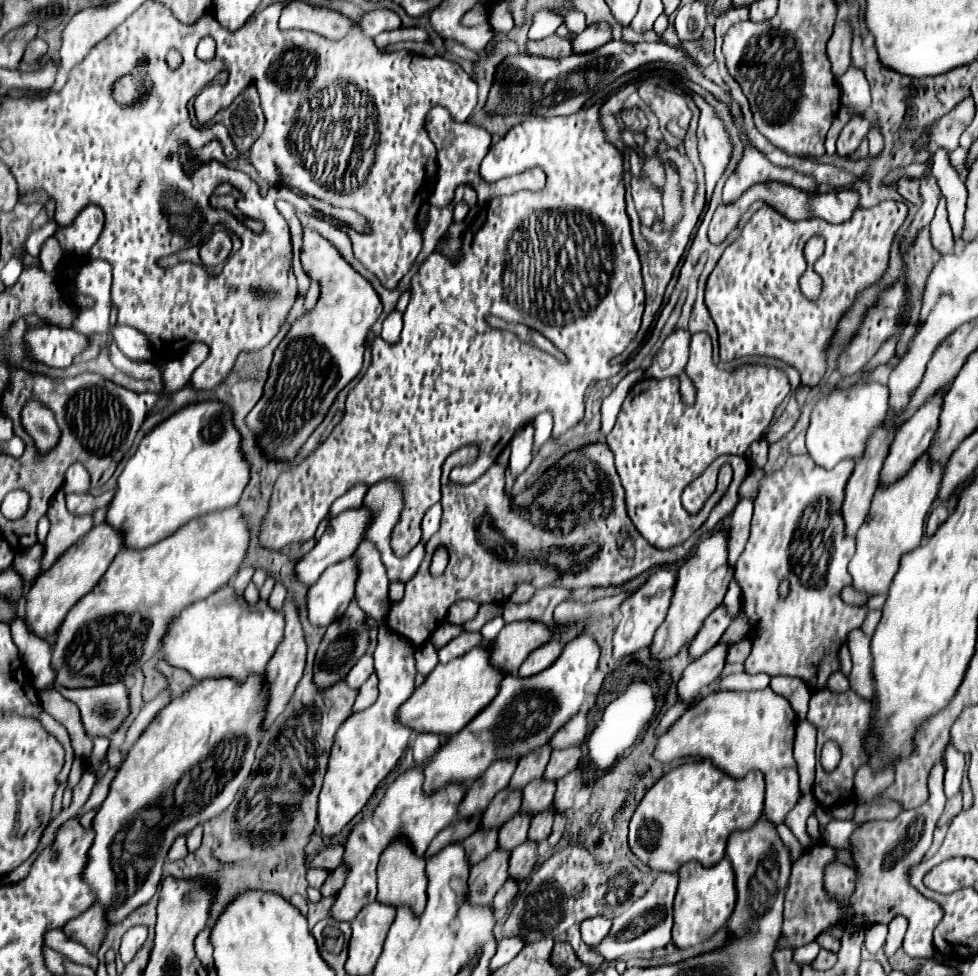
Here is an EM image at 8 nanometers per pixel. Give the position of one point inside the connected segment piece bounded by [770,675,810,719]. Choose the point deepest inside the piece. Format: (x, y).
(795, 690)

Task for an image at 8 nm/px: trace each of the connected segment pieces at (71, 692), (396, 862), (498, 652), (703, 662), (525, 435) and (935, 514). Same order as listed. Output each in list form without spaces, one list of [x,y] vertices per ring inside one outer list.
[[[114,683],[114,685],[96,685],[96,687],[88,687],[88,689],[64,689],[58,687],[58,691],[62,693],[62,697],[66,697],[68,701],[76,703],[80,713],[82,713],[82,725],[86,729],[86,733],[90,737],[112,737],[120,725],[124,723],[124,719],[130,715],[130,697],[128,697],[128,689],[124,683]]]
[[[404,839],[394,841],[382,853],[376,869],[378,888],[376,901],[390,907],[410,907],[414,915],[420,915],[426,907],[426,885],[428,885],[424,867],[426,867],[426,861],[418,857]]]
[[[516,621],[516,623],[508,623],[498,633],[498,637],[488,643],[488,645],[492,645],[490,663],[492,663],[492,667],[496,667],[500,671],[516,673],[518,667],[520,667],[520,663],[528,657],[528,653],[534,651],[536,647],[540,647],[540,643],[546,643],[548,639],[550,639],[550,631],[542,623],[536,623],[536,621]]]
[[[716,645],[700,659],[694,659],[678,681],[678,701],[692,701],[700,695],[702,687],[708,687],[722,671],[726,659],[726,645]]]
[[[528,423],[520,431],[516,431],[516,435],[510,443],[510,449],[512,449],[510,473],[512,473],[512,477],[518,477],[520,473],[524,473],[532,461],[532,433],[534,433],[534,427],[532,427],[532,423]]]
[[[938,505],[936,509],[932,509],[928,523],[926,523],[926,537],[932,537],[936,533],[936,529],[948,519],[948,515],[950,515],[950,511],[944,505]]]

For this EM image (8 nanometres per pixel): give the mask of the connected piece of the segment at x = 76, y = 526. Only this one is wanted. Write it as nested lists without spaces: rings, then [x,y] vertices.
[[[62,489],[50,499],[48,519],[50,519],[50,533],[46,537],[46,551],[44,551],[42,571],[46,571],[60,557],[60,553],[64,553],[78,539],[82,539],[93,526],[91,515],[74,517],[66,511],[66,501],[64,501],[64,491]]]

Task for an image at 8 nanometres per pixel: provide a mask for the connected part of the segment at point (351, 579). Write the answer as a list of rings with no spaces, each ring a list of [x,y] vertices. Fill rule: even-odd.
[[[348,557],[328,567],[308,589],[308,621],[314,627],[326,627],[346,611],[354,595],[356,575],[356,559]]]

